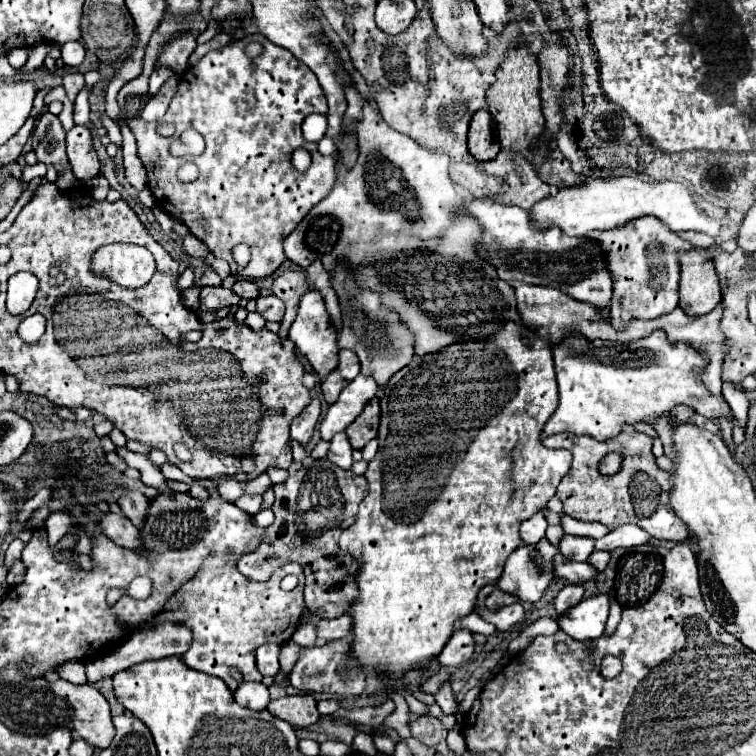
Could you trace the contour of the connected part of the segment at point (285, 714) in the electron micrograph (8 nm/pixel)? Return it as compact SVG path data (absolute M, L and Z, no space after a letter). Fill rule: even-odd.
M288 695L274 699L270 701L268 711L278 719L292 723L294 727L310 727L320 717L312 695Z

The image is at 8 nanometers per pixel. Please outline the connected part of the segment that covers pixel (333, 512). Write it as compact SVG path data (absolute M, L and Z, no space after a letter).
M316 459L312 467L290 473L284 483L274 485L276 499L274 499L272 511L274 511L276 519L272 525L266 527L268 539L260 545L260 551L254 551L252 555L246 555L244 559L240 559L240 563L238 563L240 573L246 575L248 579L264 581L264 579L268 579L268 575L272 575L274 567L278 567L280 563L298 561L304 567L304 575L306 575L306 587L304 587L306 607L324 619L344 615L348 611L348 603L352 603L352 599L356 599L356 579L354 579L356 561L338 549L338 537L340 537L340 531L344 531L346 527L350 527L356 521L356 511L358 511L358 505L364 499L366 491L368 491L368 483L362 475L354 475L352 471L340 469L338 465L334 465L328 459Z

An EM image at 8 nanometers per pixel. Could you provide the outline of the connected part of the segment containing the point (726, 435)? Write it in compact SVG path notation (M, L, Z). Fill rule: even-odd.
M720 417L718 425L720 425L720 435L722 435L726 447L728 447L730 451L734 451L734 441L732 441L732 421L726 419L726 417Z

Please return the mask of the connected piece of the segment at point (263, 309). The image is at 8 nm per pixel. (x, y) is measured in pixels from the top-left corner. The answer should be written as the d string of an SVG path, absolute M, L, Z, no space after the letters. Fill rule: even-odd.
M276 295L260 297L256 299L256 311L266 319L266 321L282 321L284 315L284 303Z

